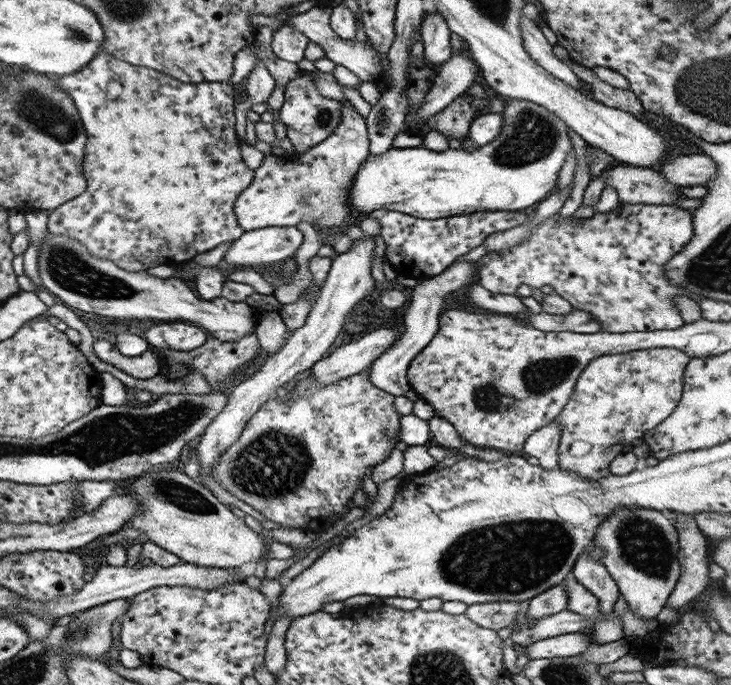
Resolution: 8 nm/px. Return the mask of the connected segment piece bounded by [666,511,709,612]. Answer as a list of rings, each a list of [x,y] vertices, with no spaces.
[[[667,511],[666,515],[673,521],[678,536],[678,561],[681,569],[666,604],[677,612],[680,606],[687,604],[707,587],[707,540],[690,515],[675,511]]]

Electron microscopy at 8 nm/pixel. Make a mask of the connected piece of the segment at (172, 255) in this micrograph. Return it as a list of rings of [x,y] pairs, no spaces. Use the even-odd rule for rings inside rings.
[[[99,51],[95,53],[93,59],[87,63],[87,65],[83,65],[83,68],[79,69],[77,72],[73,72],[68,75],[63,76],[48,76],[53,77],[55,80],[55,86],[57,88],[61,88],[61,92],[65,92],[69,98],[71,98],[71,102],[75,104],[75,108],[77,108],[77,112],[79,112],[79,116],[81,116],[81,124],[83,124],[83,130],[85,130],[85,136],[87,136],[87,140],[85,140],[85,156],[83,156],[83,176],[85,177],[86,189],[71,200],[64,202],[57,206],[57,208],[50,209],[47,213],[46,218],[46,230],[49,233],[55,233],[55,235],[65,235],[67,237],[71,237],[79,243],[83,244],[83,247],[87,248],[87,251],[91,253],[91,255],[107,260],[111,260],[112,263],[115,263],[117,267],[131,271],[131,272],[139,272],[145,271],[147,268],[153,268],[153,266],[159,266],[159,264],[165,264],[165,266],[174,266],[179,267],[180,265],[184,265],[187,262],[191,261],[194,256],[197,254],[203,254],[203,252],[207,252],[207,250],[211,250],[211,248],[215,248],[217,244],[221,244],[221,242],[233,242],[237,240],[244,231],[238,224],[233,214],[233,205],[239,193],[243,192],[243,189],[247,188],[254,177],[254,170],[249,169],[245,163],[243,163],[241,159],[241,154],[239,154],[239,145],[240,141],[237,139],[235,134],[235,130],[233,128],[235,124],[235,117],[233,117],[233,90],[231,89],[231,85],[225,83],[211,82],[211,81],[203,81],[199,84],[189,84],[184,83],[181,80],[175,80],[171,78],[171,76],[157,72],[151,68],[135,66],[122,60],[111,56],[111,53],[106,53],[103,51]]]

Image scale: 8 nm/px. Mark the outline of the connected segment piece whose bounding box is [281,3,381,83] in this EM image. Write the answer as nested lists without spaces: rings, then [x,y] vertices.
[[[317,3],[314,7],[303,13],[286,13],[286,19],[281,25],[291,25],[293,29],[303,33],[311,42],[317,44],[323,49],[324,56],[329,58],[334,64],[345,66],[347,70],[351,70],[360,82],[376,83],[377,74],[381,72],[381,59],[377,55],[377,51],[367,43],[367,41],[358,42],[355,39],[343,40],[339,38],[331,29],[329,24],[331,8]]]

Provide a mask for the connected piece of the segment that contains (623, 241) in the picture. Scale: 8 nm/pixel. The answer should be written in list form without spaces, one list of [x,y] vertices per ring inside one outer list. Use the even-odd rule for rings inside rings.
[[[620,201],[613,210],[607,213],[599,213],[594,211],[590,218],[573,218],[572,216],[567,216],[562,218],[559,216],[559,212],[539,221],[539,224],[535,225],[529,233],[527,239],[523,239],[521,243],[517,245],[511,245],[507,249],[501,249],[497,253],[487,253],[479,259],[479,265],[477,265],[477,284],[483,287],[485,290],[495,294],[513,295],[516,294],[518,286],[521,284],[526,284],[531,286],[531,288],[541,288],[541,286],[549,286],[551,290],[557,296],[561,296],[569,302],[575,310],[581,310],[587,314],[593,316],[593,320],[599,322],[599,328],[601,332],[607,333],[621,333],[621,332],[643,332],[646,330],[671,330],[674,328],[679,328],[684,322],[679,315],[679,309],[675,307],[673,303],[673,298],[675,296],[685,296],[685,289],[671,283],[665,273],[663,273],[663,266],[665,262],[671,258],[671,256],[681,252],[683,246],[691,240],[693,236],[693,225],[691,225],[691,211],[686,210],[676,205],[652,205],[652,204],[631,204],[624,203]]]

